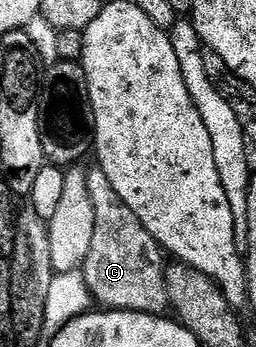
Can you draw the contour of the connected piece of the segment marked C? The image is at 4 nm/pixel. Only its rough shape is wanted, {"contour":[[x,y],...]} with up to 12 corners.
{"contour":[[104,172],[82,271],[95,303],[167,313],[166,256]]}

